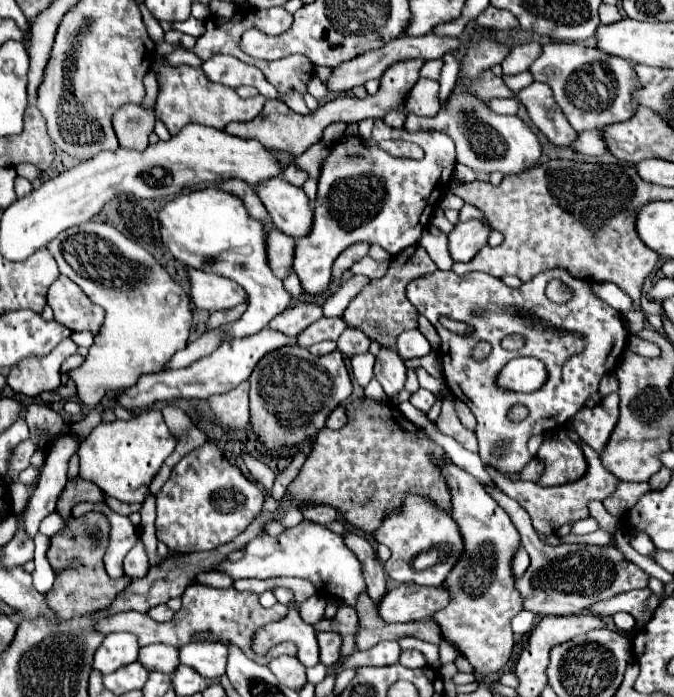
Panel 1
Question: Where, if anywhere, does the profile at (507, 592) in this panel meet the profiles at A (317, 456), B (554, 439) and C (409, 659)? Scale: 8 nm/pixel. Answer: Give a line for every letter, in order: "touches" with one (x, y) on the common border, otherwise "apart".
A: touches (447, 482)
B: apart
C: apart

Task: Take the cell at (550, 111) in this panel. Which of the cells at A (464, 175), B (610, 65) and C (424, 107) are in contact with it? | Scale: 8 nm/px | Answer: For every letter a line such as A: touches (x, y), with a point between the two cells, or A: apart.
A: apart
B: touches (558, 104)
C: apart

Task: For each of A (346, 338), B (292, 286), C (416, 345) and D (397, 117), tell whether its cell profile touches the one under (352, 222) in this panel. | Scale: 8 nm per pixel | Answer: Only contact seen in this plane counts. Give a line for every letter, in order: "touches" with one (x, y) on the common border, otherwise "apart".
A: apart
B: touches (299, 279)
C: apart
D: touches (391, 126)

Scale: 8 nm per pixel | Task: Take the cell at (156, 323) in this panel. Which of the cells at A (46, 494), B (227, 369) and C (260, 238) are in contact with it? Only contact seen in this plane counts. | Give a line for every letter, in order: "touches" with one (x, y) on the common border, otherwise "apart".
A: touches (75, 437)
B: touches (142, 375)
C: touches (176, 351)

